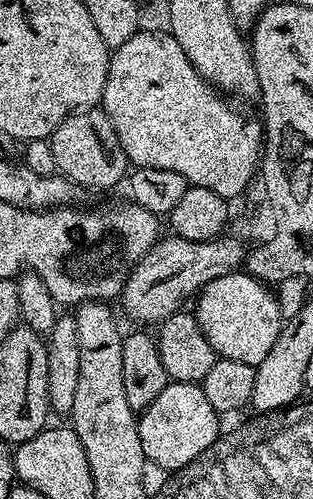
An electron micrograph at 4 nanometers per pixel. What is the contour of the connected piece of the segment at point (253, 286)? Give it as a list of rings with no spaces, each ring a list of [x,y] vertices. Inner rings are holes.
[[[237,272],[218,276],[218,280],[210,280],[204,285],[195,299],[196,307],[194,313],[206,340],[210,342],[210,348],[221,358],[230,360],[242,360],[242,364],[260,366],[262,360],[266,360],[266,352],[274,348],[274,340],[278,340],[278,332],[282,325],[280,318],[280,306],[276,303],[276,298],[271,294],[269,287],[265,283],[258,281],[254,276],[247,272]]]

